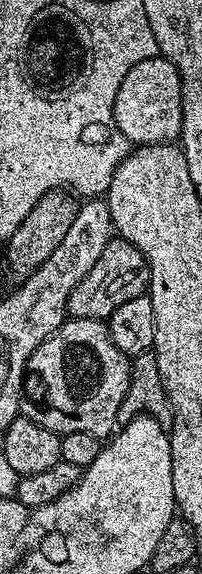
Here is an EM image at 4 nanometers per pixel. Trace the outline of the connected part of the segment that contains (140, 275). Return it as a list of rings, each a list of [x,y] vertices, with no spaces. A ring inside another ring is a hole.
[[[112,237],[111,242],[105,244],[105,252],[101,252],[101,256],[97,256],[97,264],[93,264],[93,268],[89,268],[89,272],[73,288],[67,301],[67,313],[72,318],[106,320],[110,318],[114,310],[121,308],[121,304],[125,304],[125,300],[133,300],[137,295],[144,293],[148,289],[150,280],[147,261],[139,249],[133,244],[129,244],[124,238]]]

